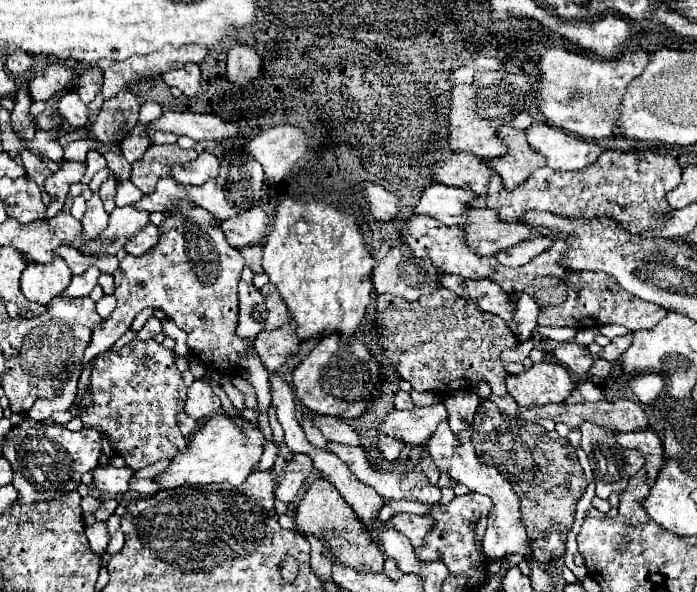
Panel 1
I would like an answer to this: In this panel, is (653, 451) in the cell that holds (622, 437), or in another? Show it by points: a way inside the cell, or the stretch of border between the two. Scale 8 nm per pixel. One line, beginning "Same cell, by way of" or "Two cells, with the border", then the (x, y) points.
Same cell, by way of (641, 445)

